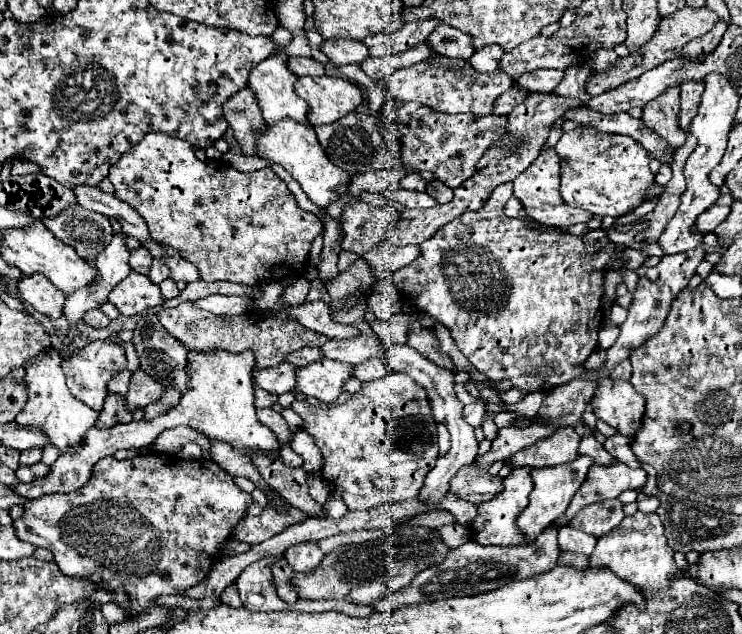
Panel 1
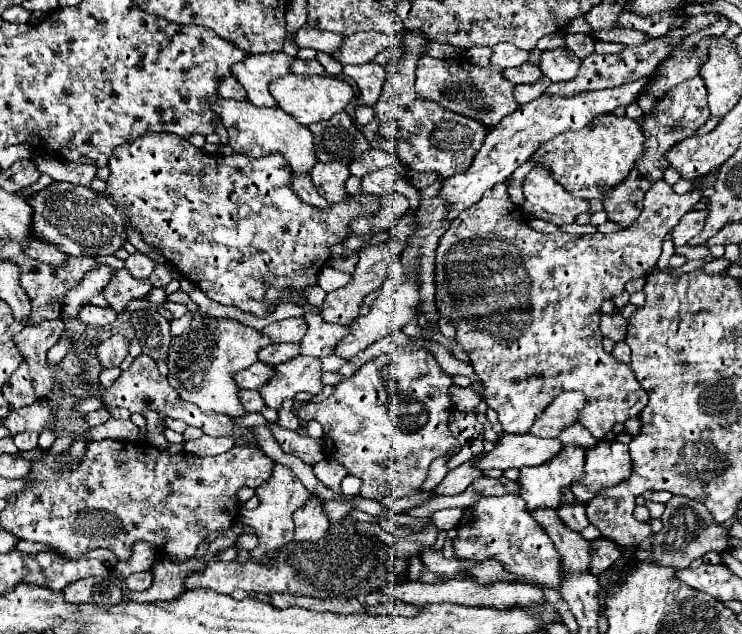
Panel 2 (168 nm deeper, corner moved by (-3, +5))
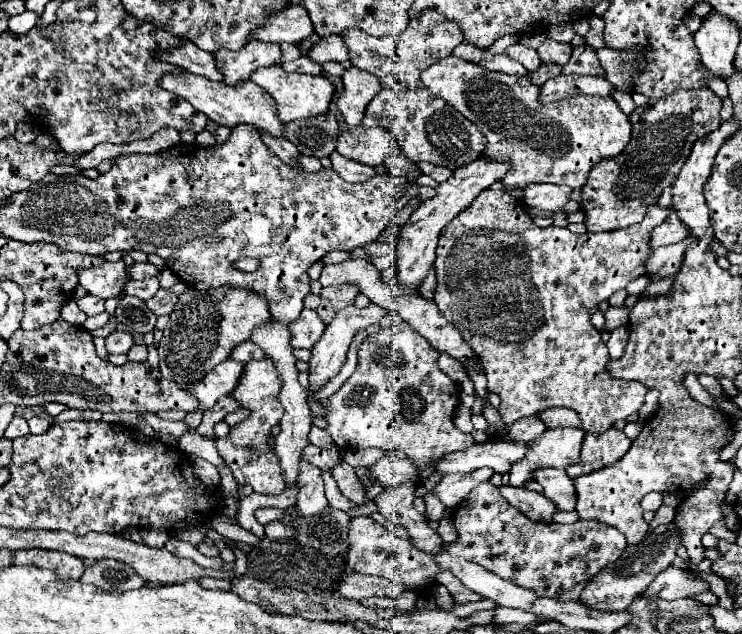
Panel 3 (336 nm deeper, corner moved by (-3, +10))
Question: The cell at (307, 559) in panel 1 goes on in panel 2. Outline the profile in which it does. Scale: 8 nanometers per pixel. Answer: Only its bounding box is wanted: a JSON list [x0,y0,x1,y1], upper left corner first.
[294,495,330,541]

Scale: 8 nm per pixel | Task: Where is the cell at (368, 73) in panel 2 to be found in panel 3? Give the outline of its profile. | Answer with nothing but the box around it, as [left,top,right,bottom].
[336,68,380,128]

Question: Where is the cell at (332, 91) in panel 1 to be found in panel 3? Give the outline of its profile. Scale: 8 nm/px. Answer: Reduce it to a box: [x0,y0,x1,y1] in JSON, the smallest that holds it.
[250,66,334,122]

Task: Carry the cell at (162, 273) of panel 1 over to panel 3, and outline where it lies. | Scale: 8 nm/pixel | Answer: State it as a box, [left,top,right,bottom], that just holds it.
[124,278,160,300]

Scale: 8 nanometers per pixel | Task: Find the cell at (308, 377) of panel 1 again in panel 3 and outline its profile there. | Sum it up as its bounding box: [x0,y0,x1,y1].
[216,360,286,494]

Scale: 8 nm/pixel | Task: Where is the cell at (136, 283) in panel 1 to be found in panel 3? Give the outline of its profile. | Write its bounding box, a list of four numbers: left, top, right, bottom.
[78,262,126,298]

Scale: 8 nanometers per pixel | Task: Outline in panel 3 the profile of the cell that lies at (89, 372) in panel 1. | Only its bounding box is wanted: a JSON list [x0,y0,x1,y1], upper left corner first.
[106,330,134,354]

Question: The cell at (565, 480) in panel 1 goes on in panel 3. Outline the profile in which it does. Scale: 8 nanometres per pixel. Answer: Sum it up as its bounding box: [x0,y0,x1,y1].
[510,428,584,486]

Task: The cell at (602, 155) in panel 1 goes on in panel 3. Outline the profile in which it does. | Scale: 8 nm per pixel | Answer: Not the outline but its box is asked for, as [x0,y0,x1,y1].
[422,56,630,190]

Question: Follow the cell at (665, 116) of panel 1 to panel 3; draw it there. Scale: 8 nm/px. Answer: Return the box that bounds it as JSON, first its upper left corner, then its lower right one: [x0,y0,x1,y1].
[597,48,642,92]

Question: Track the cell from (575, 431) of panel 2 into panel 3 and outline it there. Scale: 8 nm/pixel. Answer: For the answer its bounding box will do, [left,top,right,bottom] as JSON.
[538,408,580,428]

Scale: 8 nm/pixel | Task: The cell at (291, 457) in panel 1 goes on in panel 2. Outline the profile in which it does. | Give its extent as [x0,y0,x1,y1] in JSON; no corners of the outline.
[312,459,348,491]

